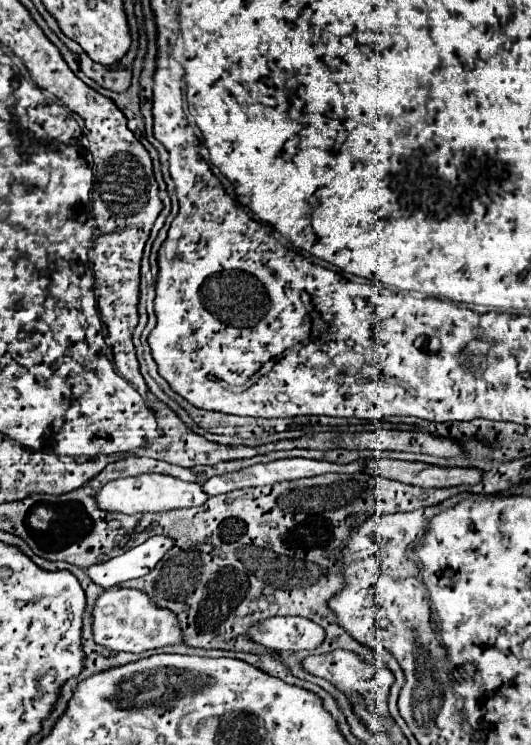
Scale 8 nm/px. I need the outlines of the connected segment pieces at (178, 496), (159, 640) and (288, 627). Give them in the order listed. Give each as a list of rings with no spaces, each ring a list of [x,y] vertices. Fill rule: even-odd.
[[[142,474],[134,478],[118,478],[102,486],[102,490],[96,494],[96,502],[100,510],[110,512],[122,512],[122,514],[144,514],[144,512],[166,512],[176,508],[192,508],[202,506],[206,502],[206,494],[202,492],[200,484],[194,482],[182,482],[172,476],[164,474]]]
[[[110,588],[104,590],[92,608],[94,642],[114,652],[146,652],[166,644],[180,644],[182,632],[174,612],[154,606],[140,590]]]
[[[274,616],[250,626],[250,630],[246,630],[246,638],[274,652],[296,652],[314,650],[320,646],[324,640],[324,630],[306,618]]]

